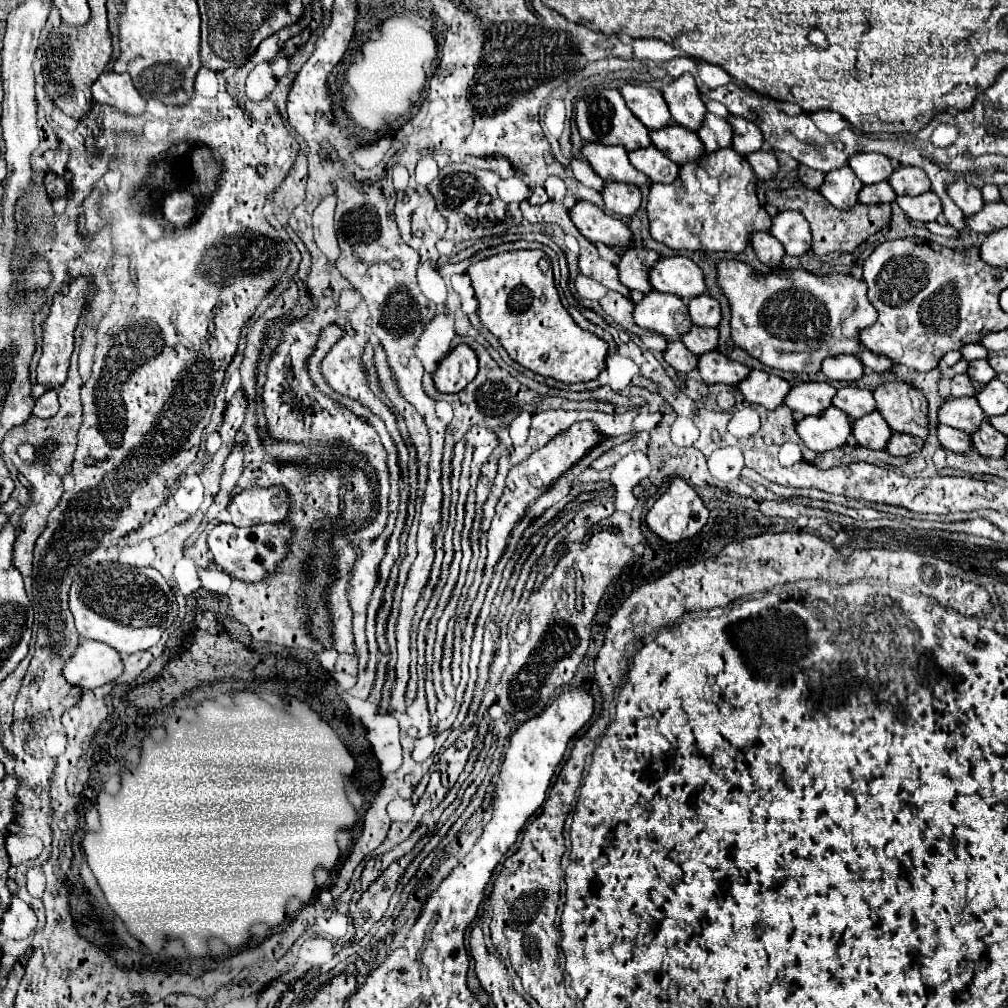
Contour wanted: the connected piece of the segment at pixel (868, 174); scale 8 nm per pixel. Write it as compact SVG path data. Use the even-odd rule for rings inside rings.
M855 153L849 157L847 165L863 181L863 185L887 181L887 177L893 173L891 161L879 153Z

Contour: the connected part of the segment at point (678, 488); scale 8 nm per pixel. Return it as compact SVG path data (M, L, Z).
M673 479L669 489L649 509L645 523L647 523L649 531L653 531L657 537L661 537L663 541L675 543L675 541L683 541L687 537L697 535L701 531L701 527L707 523L707 517L709 517L709 509L701 501L697 491L693 487L689 487L683 479Z

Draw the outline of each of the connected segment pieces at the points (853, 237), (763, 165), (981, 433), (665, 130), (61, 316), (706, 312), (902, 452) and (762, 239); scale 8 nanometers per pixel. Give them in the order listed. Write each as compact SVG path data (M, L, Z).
M795 181L789 189L767 189L765 191L767 203L775 205L779 211L795 209L805 215L805 219L811 223L811 235L813 235L813 253L817 255L827 255L831 251L841 251L841 253L851 253L855 251L869 235L877 233L885 225L889 225L889 205L863 205L857 203L851 209L843 211L833 207L819 191L805 187L801 181Z
M765 149L749 153L749 155L745 155L745 159L753 167L757 179L761 179L761 181L769 181L777 173L777 169L779 169L777 157L771 151L765 151Z
M983 421L981 427L969 435L971 445L975 451L979 451L983 457L1001 457L1003 445L1007 443L1007 437L991 427L991 423Z
M667 125L657 131L649 131L649 137L651 143L677 165L683 165L687 161L697 161L705 153L695 131L689 131L681 125Z
M79 279L75 281L67 293L57 293L53 303L51 303L51 309L49 309L49 315L43 323L43 355L39 359L39 365L37 365L37 383L47 387L47 389L57 389L65 383L67 379L67 369L69 369L69 359L71 359L71 353L73 353L73 333L75 333L75 327L77 327L77 321L81 317L81 311L85 307L85 301L93 295L93 287L89 285L87 279Z
M703 293L699 297L693 297L687 303L689 315L693 325L707 325L707 327L717 327L721 321L721 307L717 299L709 297L709 293Z
M891 433L891 439L887 441L885 451L889 455L905 457L905 455L919 451L921 447L923 447L923 441L919 437L911 437L911 435L905 435L905 433Z
M757 231L757 233L751 235L751 245L753 245L757 257L759 257L765 265L769 265L769 267L773 267L773 269L781 267L781 257L783 257L785 251L781 249L779 241L777 241L773 235L763 233L763 231Z

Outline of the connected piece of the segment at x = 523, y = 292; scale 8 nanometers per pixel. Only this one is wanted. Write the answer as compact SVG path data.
M541 249L509 251L509 253L493 255L489 259L481 259L467 269L467 275L471 277L471 285L479 301L477 315L481 325L487 327L499 339L499 343L515 363L523 365L525 369L531 369L537 375L553 377L561 383L591 381L603 371L605 357L607 357L607 343L597 335L581 329L573 321L573 317L565 311L553 283L551 261Z

